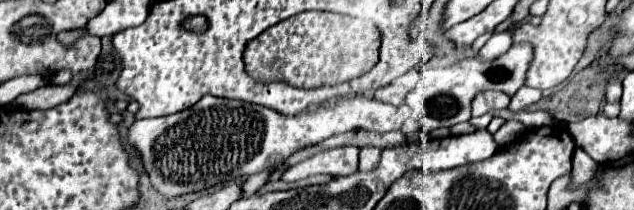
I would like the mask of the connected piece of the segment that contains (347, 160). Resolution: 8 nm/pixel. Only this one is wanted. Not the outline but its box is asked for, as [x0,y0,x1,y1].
[281,146,359,182]

